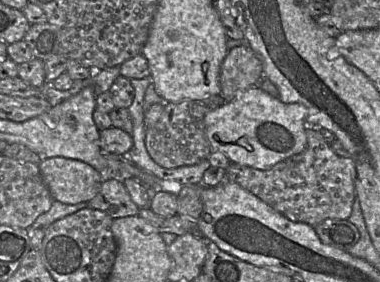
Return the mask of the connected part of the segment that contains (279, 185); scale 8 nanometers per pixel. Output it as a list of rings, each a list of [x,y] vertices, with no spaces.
[[[306,124],[306,148],[275,164],[268,170],[259,170],[231,163],[226,169],[225,181],[235,182],[289,220],[312,227],[326,219],[347,219],[356,198],[356,168],[351,157],[338,155],[314,129]]]

